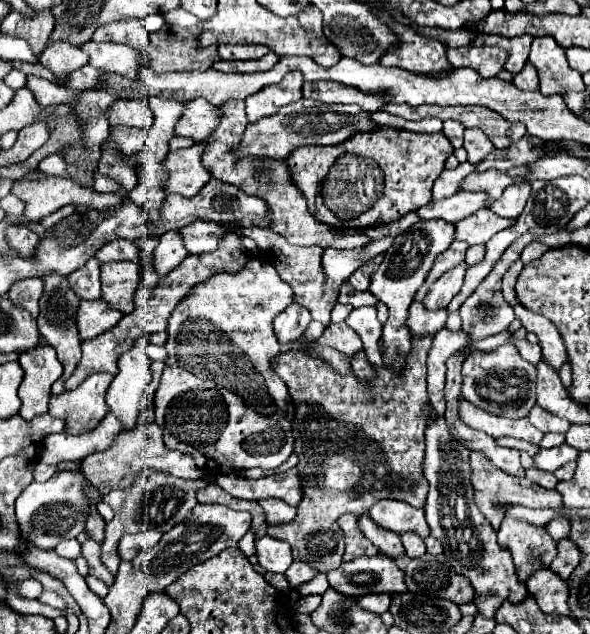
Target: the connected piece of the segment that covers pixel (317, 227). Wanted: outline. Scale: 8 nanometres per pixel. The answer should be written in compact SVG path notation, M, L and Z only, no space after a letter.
M227 102L227 106L221 108L221 124L215 128L215 132L207 140L207 150L203 152L203 164L211 170L211 174L223 182L239 186L243 192L251 196L263 198L271 212L273 212L273 226L277 234L285 236L287 242L297 244L297 246L311 246L319 242L333 244L335 240L343 238L345 234L365 234L371 240L379 240L383 236L397 236L409 226L413 226L419 218L415 218L415 212L405 214L403 218L389 222L389 224L379 224L379 226L369 226L367 230L351 230L351 228L335 228L319 222L307 208L307 200L297 188L297 184L291 180L291 172L287 166L287 160L273 160L273 158L237 158L233 154L233 146L237 146L243 138L243 130L247 126L247 116L245 116L245 102Z

